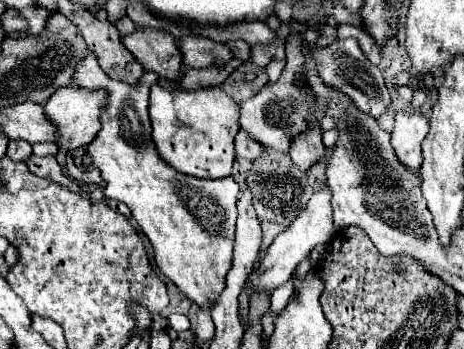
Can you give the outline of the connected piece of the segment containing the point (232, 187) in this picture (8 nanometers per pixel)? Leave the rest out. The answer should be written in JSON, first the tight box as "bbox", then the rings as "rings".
{"bbox":[72,49,238,307],"rings":[[[86,49],[84,57],[76,63],[72,87],[78,85],[90,91],[108,91],[108,103],[100,113],[102,129],[88,145],[86,155],[102,173],[106,183],[104,195],[126,203],[132,217],[150,239],[160,271],[188,299],[206,307],[208,303],[212,305],[224,289],[224,277],[232,263],[238,185],[232,177],[188,177],[160,159],[150,137],[152,127],[148,119],[148,93],[156,79],[158,75],[148,71],[134,85],[110,79],[98,65],[96,55]]]}

